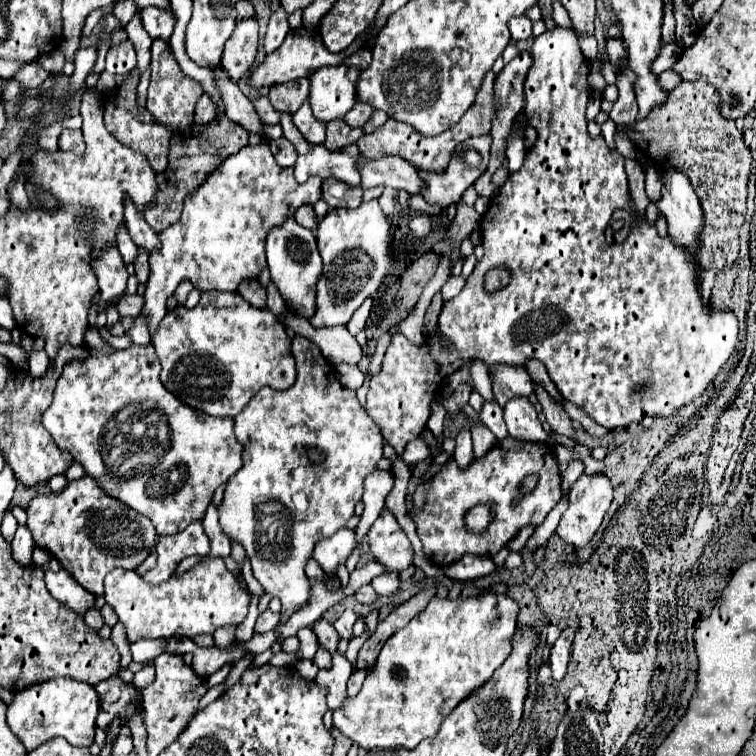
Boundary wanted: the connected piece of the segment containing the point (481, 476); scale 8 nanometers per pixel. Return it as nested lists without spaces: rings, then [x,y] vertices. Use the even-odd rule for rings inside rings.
[[[512,437],[498,441],[484,457],[476,459],[468,469],[460,469],[454,459],[450,459],[440,473],[436,473],[428,483],[422,483],[414,493],[414,509],[410,517],[416,523],[418,537],[424,543],[424,553],[430,561],[444,567],[464,555],[496,555],[508,541],[520,531],[520,527],[532,523],[540,525],[546,515],[556,507],[562,497],[560,491],[560,471],[554,451],[544,443],[514,441]],[[536,473],[540,477],[538,487],[516,501],[518,487],[526,475]],[[476,505],[490,507],[490,523],[480,535],[466,529],[464,517]]]

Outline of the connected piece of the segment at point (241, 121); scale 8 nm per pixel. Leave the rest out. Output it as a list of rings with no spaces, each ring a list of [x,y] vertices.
[[[214,67],[210,69],[216,77],[216,85],[222,93],[222,99],[226,103],[226,117],[232,119],[234,123],[246,127],[246,131],[250,133],[258,133],[262,139],[266,139],[266,133],[264,133],[264,123],[260,121],[252,101],[238,89],[236,83],[232,83],[228,77],[226,77],[226,71],[222,67]]]

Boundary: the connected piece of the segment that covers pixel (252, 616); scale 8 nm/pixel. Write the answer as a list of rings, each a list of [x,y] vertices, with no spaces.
[[[251,595],[251,601],[248,609],[248,614],[246,619],[237,626],[235,637],[238,641],[249,641],[254,634],[254,626],[258,616],[260,615],[258,611],[259,597],[256,595]]]

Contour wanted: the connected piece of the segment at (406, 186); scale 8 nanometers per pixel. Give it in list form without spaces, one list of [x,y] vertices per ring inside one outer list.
[[[362,157],[360,165],[362,189],[370,187],[392,187],[396,191],[406,191],[410,195],[418,195],[422,191],[422,179],[414,165],[410,165],[402,157],[382,157],[376,161],[368,161]]]

